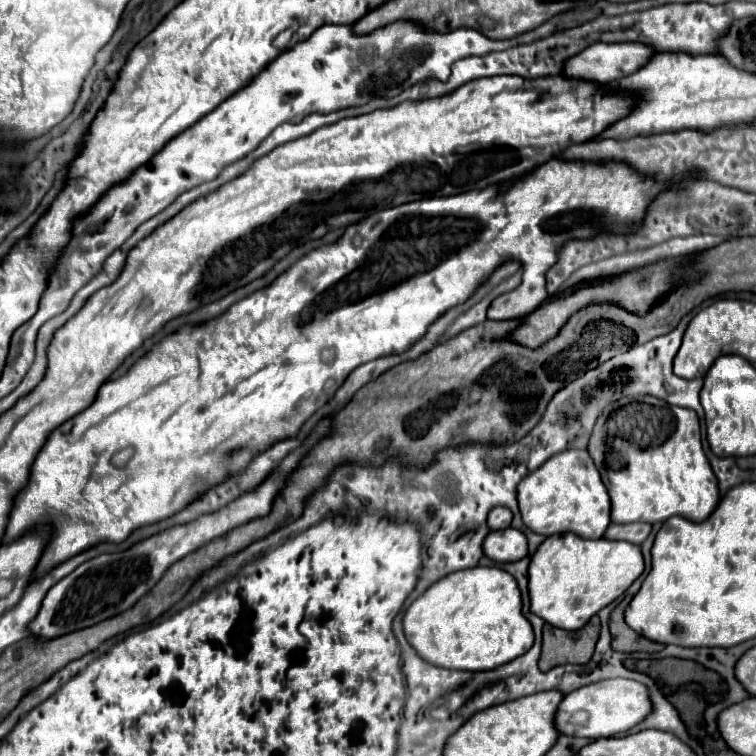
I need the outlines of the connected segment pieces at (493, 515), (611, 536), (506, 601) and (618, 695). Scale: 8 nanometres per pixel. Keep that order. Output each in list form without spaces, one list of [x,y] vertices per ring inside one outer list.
[[[494,506],[490,512],[488,512],[488,526],[490,530],[504,530],[510,526],[512,522],[512,512],[504,506]]]
[[[634,522],[634,524],[610,524],[608,530],[604,532],[604,538],[608,540],[626,540],[632,544],[642,544],[646,536],[650,534],[650,524],[644,522]]]
[[[488,566],[466,568],[434,582],[408,606],[402,626],[420,658],[452,670],[494,670],[534,644],[532,626],[522,616],[516,580],[508,572]]]
[[[612,678],[600,680],[596,684],[582,686],[566,694],[556,710],[554,726],[562,736],[578,736],[578,738],[608,738],[620,732],[630,730],[640,720],[644,720],[652,710],[652,702],[646,686],[628,678]]]

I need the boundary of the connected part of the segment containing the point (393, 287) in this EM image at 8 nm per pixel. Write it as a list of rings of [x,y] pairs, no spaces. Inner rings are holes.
[[[548,160],[544,166],[536,168],[530,176],[524,176],[522,180],[516,180],[506,192],[500,192],[498,186],[490,186],[484,190],[474,190],[474,192],[464,192],[464,194],[456,194],[456,196],[446,196],[446,198],[424,198],[424,200],[416,200],[416,202],[408,202],[408,204],[400,204],[382,212],[376,212],[368,218],[364,218],[358,224],[350,224],[346,228],[346,232],[340,236],[340,240],[336,240],[334,244],[328,246],[320,246],[316,250],[312,250],[310,254],[306,254],[304,258],[300,258],[290,270],[286,270],[282,276],[278,276],[270,286],[256,290],[254,294],[250,294],[248,298],[232,304],[222,316],[202,324],[202,326],[182,326],[176,334],[166,336],[162,342],[158,342],[144,358],[140,358],[122,378],[116,380],[108,380],[100,392],[98,392],[98,400],[94,400],[94,404],[90,408],[86,408],[84,412],[80,412],[78,416],[74,416],[72,420],[64,422],[62,426],[58,426],[46,440],[44,448],[40,450],[40,454],[36,456],[34,464],[32,464],[32,472],[30,472],[30,482],[28,486],[16,496],[16,504],[14,510],[10,514],[10,522],[4,534],[4,542],[8,540],[16,540],[16,536],[24,534],[28,528],[32,528],[32,524],[48,524],[52,522],[52,542],[50,546],[46,546],[42,558],[40,558],[40,566],[36,568],[36,578],[44,576],[46,572],[52,570],[52,566],[58,566],[60,562],[72,558],[72,554],[80,554],[80,550],[86,550],[88,546],[94,546],[96,542],[122,542],[126,540],[126,536],[144,526],[144,524],[154,524],[156,520],[164,520],[172,514],[176,514],[178,510],[182,510],[188,502],[196,500],[200,494],[204,494],[206,490],[210,490],[212,486],[216,486],[218,482],[222,482],[224,478],[228,478],[234,472],[240,472],[248,466],[248,462],[268,450],[268,446],[272,446],[278,440],[296,436],[300,426],[316,412],[316,408],[320,408],[328,398],[334,396],[334,392],[338,390],[338,386],[344,382],[344,378],[360,364],[376,360],[380,356],[388,356],[388,354],[402,354],[406,352],[416,340],[420,340],[428,326],[442,316],[448,308],[468,300],[472,296],[472,292],[494,272],[496,266],[500,266],[504,260],[508,258],[516,258],[520,260],[522,268],[524,268],[524,276],[522,276],[522,284],[518,288],[514,288],[512,292],[500,296],[498,300],[494,300],[488,308],[488,318],[492,320],[510,320],[510,318],[524,318],[530,312],[534,312],[540,304],[542,304],[542,294],[544,294],[544,274],[546,270],[556,262],[556,254],[558,248],[568,240],[568,238],[592,238],[600,228],[610,230],[610,232],[620,232],[620,234],[630,234],[636,232],[640,228],[640,218],[644,216],[644,210],[648,206],[648,202],[662,190],[666,188],[666,184],[656,182],[652,178],[646,178],[642,174],[638,174],[636,170],[632,170],[630,166],[622,164],[622,162],[564,162],[564,160]],[[330,348],[334,352],[334,360],[332,364],[322,362],[320,352]],[[122,448],[132,448],[134,454],[132,458],[122,466],[116,468],[110,458],[112,454],[116,454]]]

